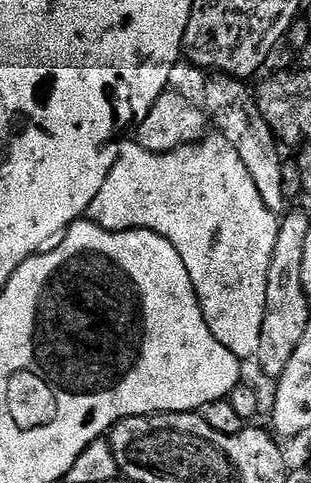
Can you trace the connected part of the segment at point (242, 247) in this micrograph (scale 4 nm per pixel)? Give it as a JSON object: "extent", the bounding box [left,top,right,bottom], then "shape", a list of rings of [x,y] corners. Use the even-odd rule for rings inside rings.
{"extent":[85,134,281,362],"shape":[[[207,134],[198,143],[183,144],[171,152],[150,152],[136,142],[124,143],[120,147],[119,157],[115,159],[113,170],[109,170],[109,178],[105,178],[101,190],[97,190],[97,198],[93,198],[93,202],[89,202],[85,216],[86,219],[110,232],[149,230],[153,234],[161,234],[161,238],[169,241],[173,250],[177,250],[177,254],[181,254],[181,262],[185,262],[185,270],[189,270],[189,278],[193,282],[193,290],[199,299],[201,314],[205,318],[209,330],[213,330],[213,338],[217,338],[217,342],[221,342],[221,346],[225,346],[225,350],[238,356],[240,361],[247,362],[250,356],[251,359],[258,357],[261,346],[261,326],[265,322],[269,266],[273,262],[281,220],[276,213],[268,210],[265,202],[261,202],[261,193],[257,191],[257,185],[253,182],[253,177],[249,175],[249,170],[245,170],[245,162],[241,162],[241,154],[237,154],[237,150],[233,150],[233,142],[229,142],[229,138],[218,134]]]}

